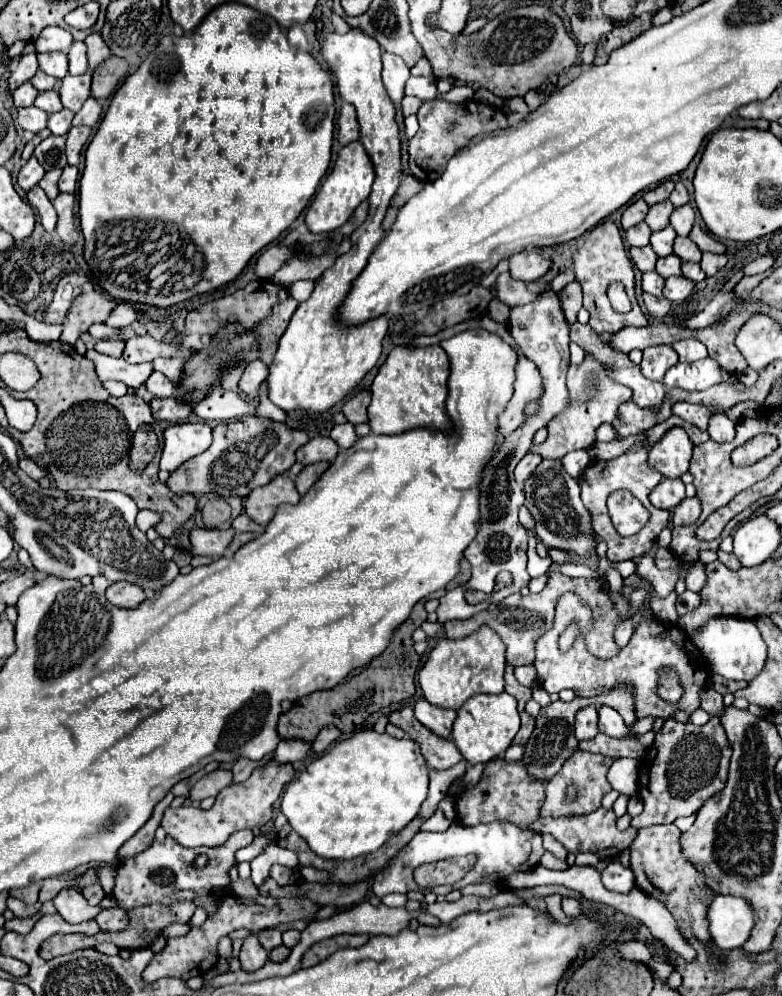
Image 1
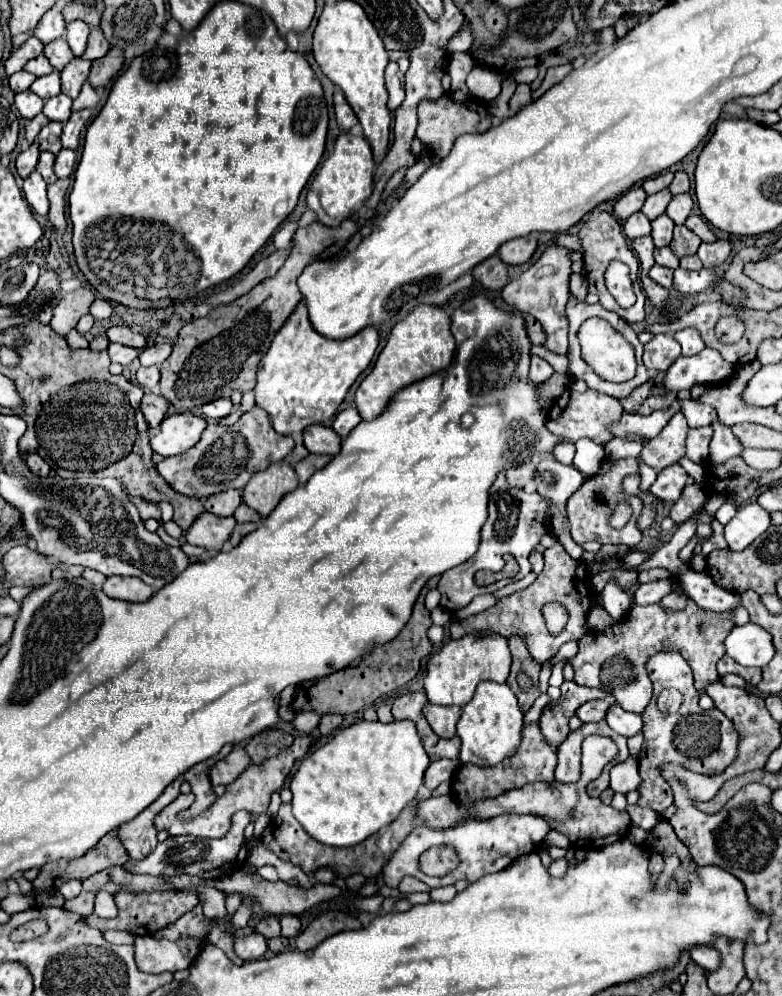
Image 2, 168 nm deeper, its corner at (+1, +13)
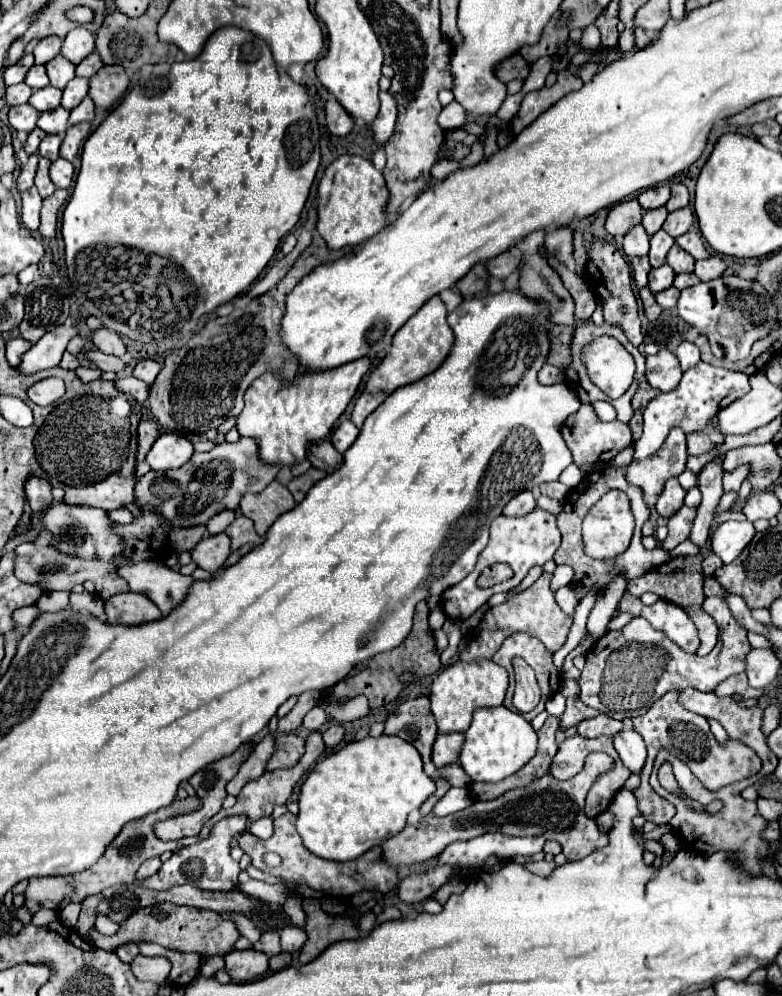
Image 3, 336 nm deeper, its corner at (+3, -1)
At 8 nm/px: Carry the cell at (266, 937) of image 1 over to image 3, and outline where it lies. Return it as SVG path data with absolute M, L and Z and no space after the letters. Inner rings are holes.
M271 928L271 930L263 932L261 940L259 940L257 944L253 944L253 948L255 948L255 950L259 950L259 952L265 952L267 956L275 956L275 954L279 954L279 952L281 952L279 932L277 932L275 928Z

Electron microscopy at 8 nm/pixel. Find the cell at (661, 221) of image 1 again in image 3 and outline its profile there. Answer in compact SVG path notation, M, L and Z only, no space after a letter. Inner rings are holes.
M665 206L655 208L655 210L649 210L649 212L645 212L645 214L643 214L641 224L643 224L643 228L647 230L647 234L649 234L649 236L653 236L653 234L663 226L663 222L665 222L667 214L669 214L669 212L665 210Z

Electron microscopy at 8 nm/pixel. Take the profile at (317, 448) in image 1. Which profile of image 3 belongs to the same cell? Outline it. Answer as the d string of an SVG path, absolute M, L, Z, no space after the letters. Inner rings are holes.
M319 440L319 442L313 442L309 446L309 452L307 452L307 458L309 462L319 468L319 470L325 470L325 472L335 472L341 464L343 464L343 456L331 446L329 440Z

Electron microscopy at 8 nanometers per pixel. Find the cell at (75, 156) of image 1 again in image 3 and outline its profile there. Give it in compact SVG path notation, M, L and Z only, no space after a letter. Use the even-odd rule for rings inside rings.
M81 122L81 124L71 126L71 128L67 130L67 134L65 134L65 140L63 140L63 144L61 144L61 154L59 154L59 156L71 162L71 160L77 156L79 148L81 148L81 144L85 142L85 138L89 136L89 132L91 132L91 124L89 124L89 122Z

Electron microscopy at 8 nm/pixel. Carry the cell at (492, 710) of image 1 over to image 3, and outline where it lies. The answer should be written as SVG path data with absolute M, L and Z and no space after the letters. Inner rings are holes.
M505 706L497 708L477 708L469 730L465 732L465 744L461 750L459 764L475 782L499 782L515 772L519 772L527 760L535 756L537 734L531 724L517 712Z

